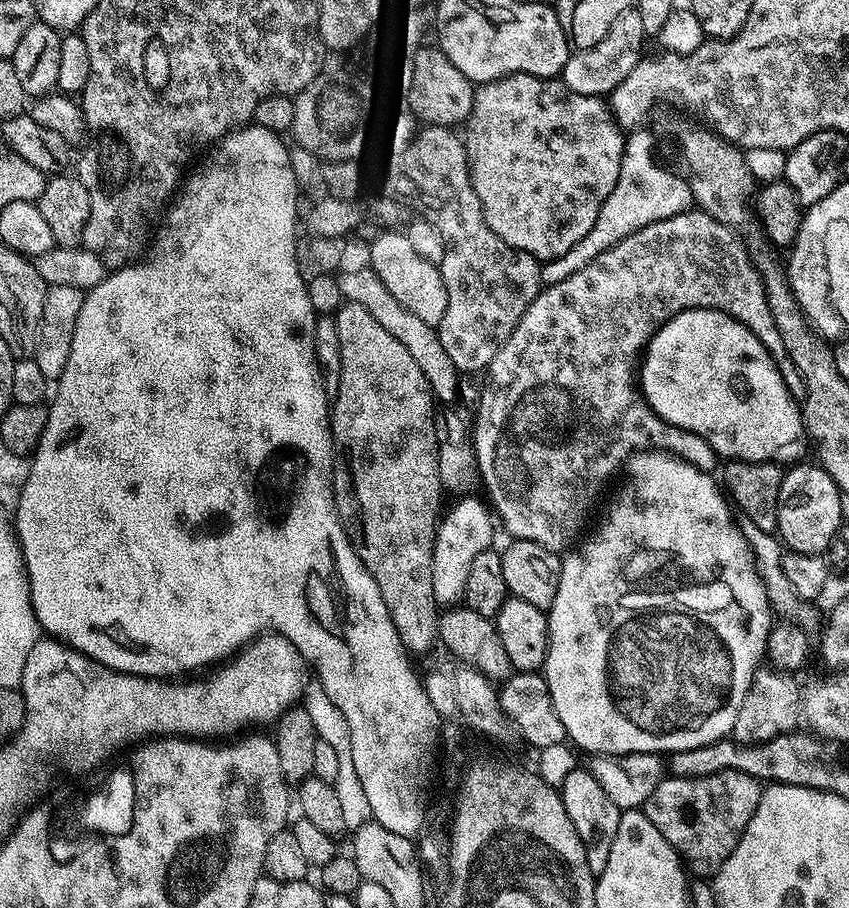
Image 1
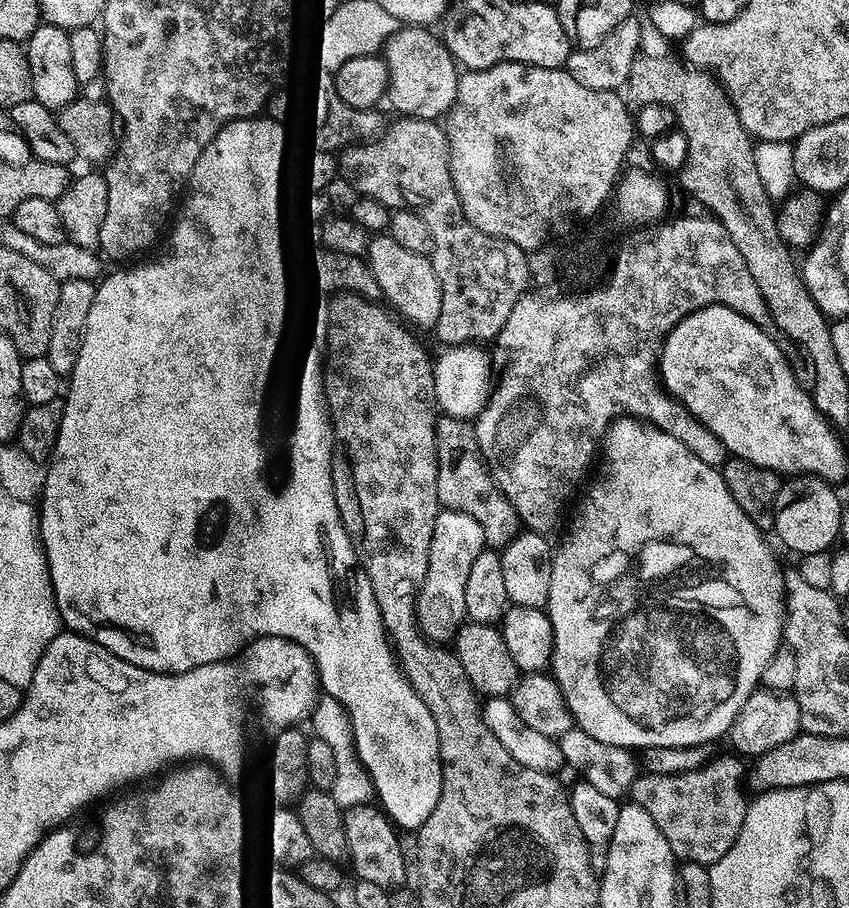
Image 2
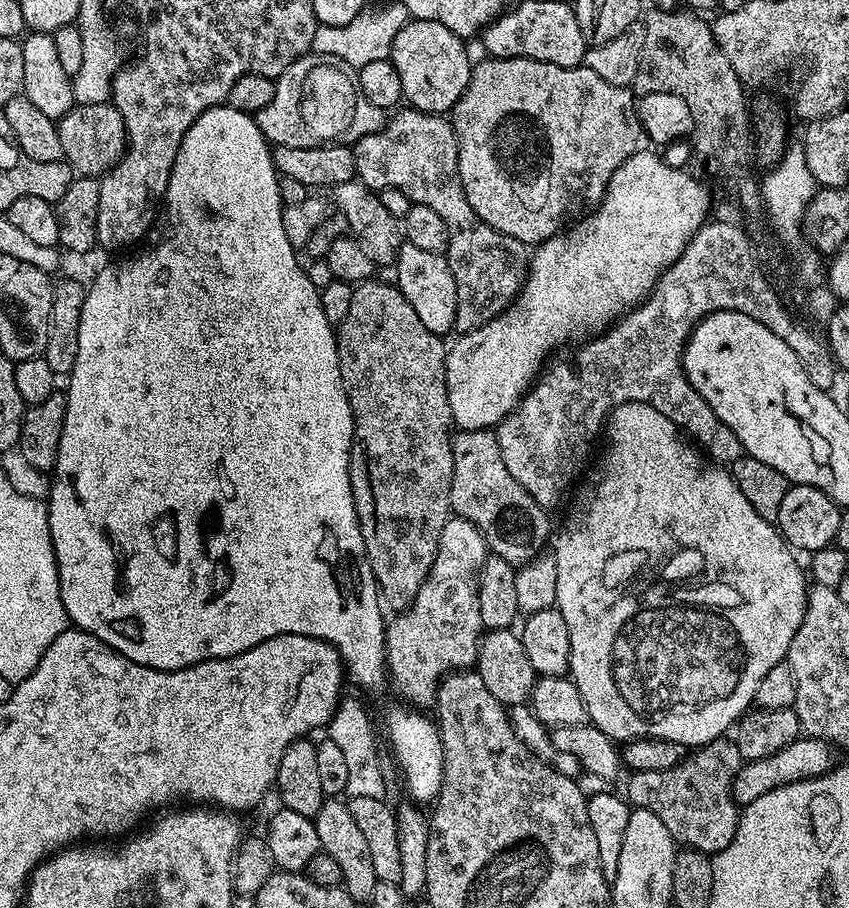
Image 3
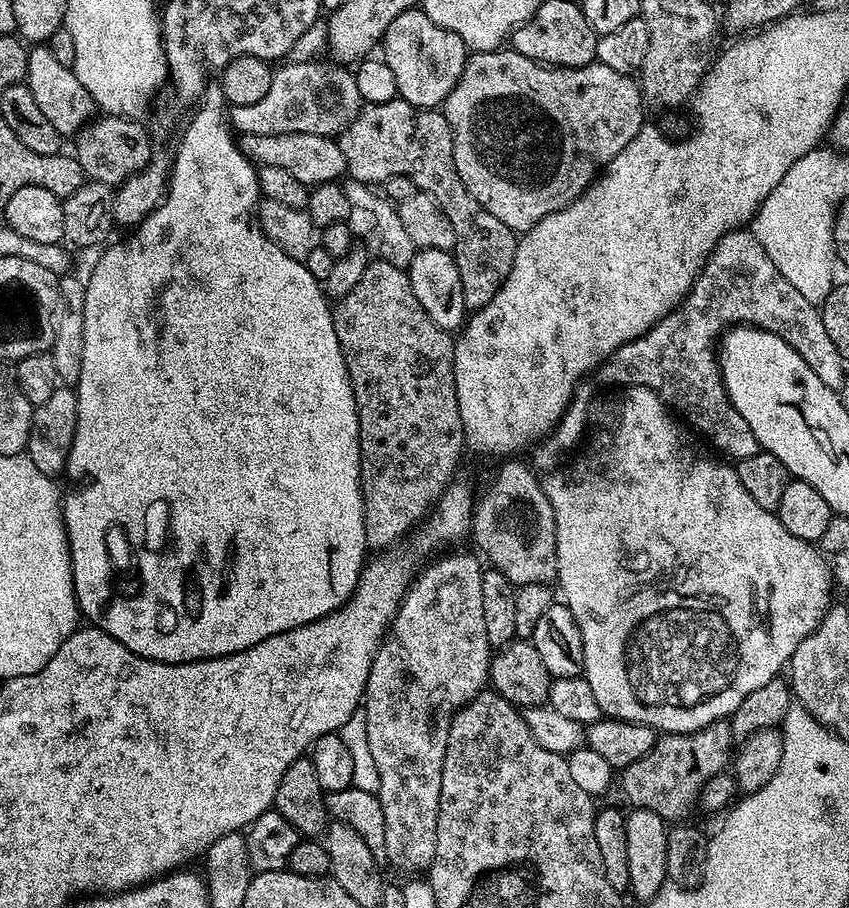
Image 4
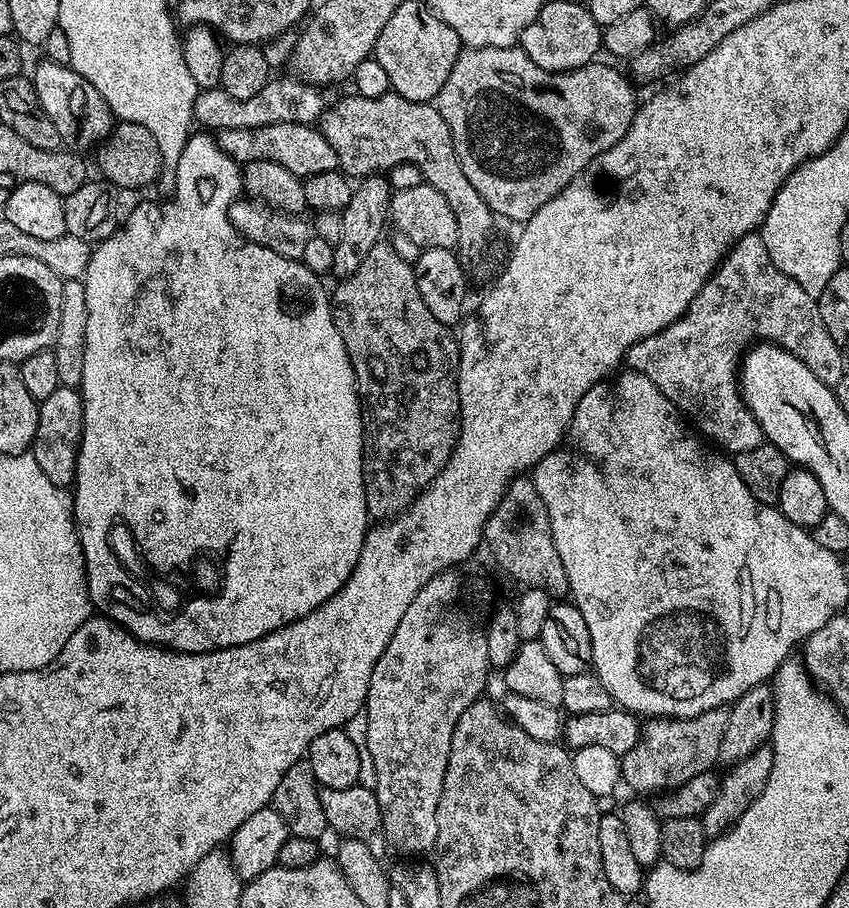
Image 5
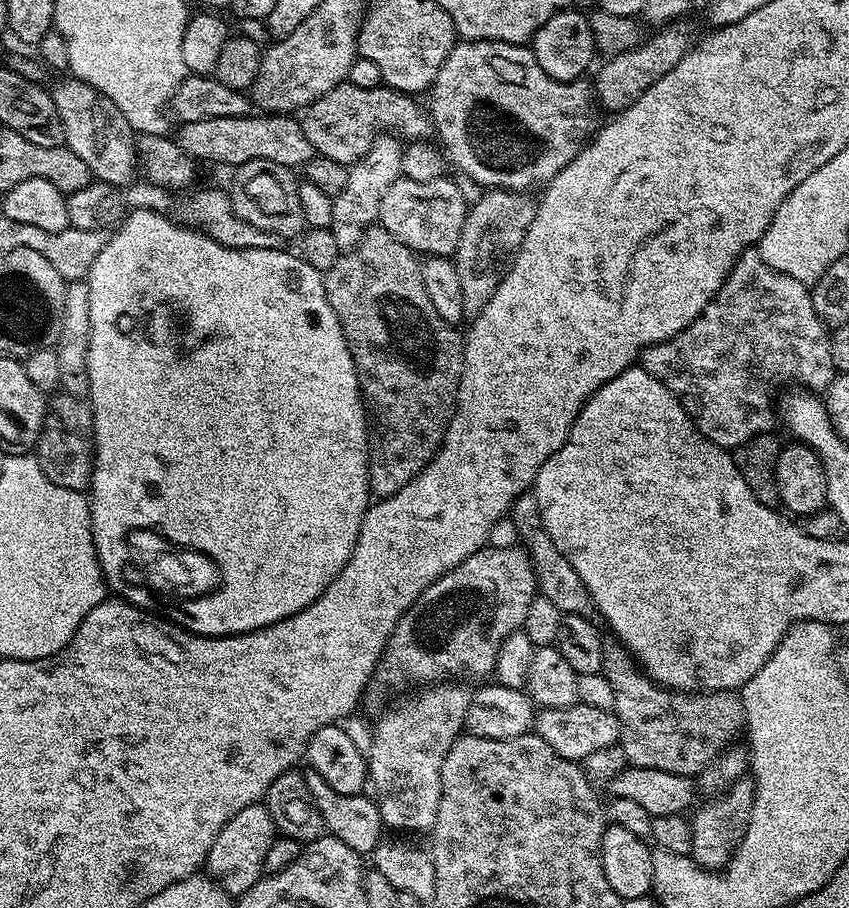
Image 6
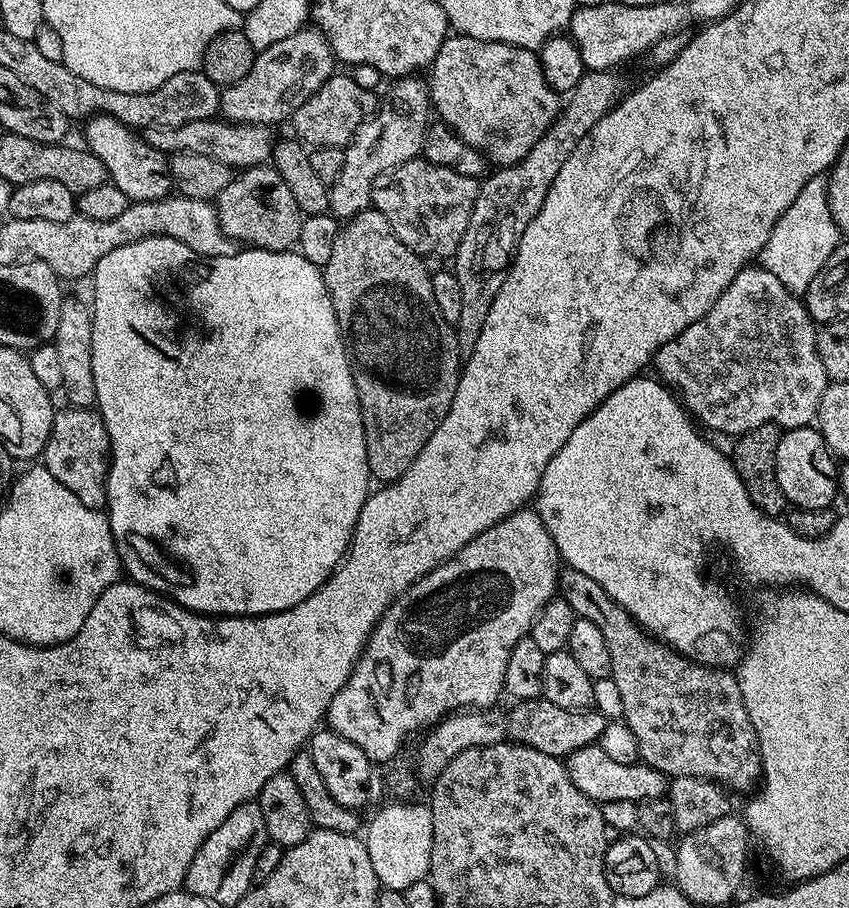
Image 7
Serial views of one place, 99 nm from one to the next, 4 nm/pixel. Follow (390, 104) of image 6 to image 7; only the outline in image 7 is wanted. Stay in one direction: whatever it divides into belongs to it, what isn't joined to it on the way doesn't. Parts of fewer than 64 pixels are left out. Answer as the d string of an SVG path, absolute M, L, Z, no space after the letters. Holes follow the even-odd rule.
M333 74L322 87L298 110L290 121L290 127L293 128L295 135L299 137L305 145L312 148L321 148L322 146L334 146L335 148L344 148L352 141L352 135L358 130L358 126L367 120L378 107L378 96L376 92L362 90L358 82L352 80L351 75Z

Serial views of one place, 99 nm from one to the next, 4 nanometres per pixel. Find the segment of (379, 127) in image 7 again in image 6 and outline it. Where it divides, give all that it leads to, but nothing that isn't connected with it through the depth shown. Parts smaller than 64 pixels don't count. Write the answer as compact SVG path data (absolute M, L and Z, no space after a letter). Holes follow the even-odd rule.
M391 134L377 136L368 153L357 164L349 167L346 190L332 197L334 218L331 230L341 253L351 252L356 248L366 230L379 221L382 198L386 198L386 190L390 190L390 186L394 186L394 182L401 179L403 153L404 144L397 137Z

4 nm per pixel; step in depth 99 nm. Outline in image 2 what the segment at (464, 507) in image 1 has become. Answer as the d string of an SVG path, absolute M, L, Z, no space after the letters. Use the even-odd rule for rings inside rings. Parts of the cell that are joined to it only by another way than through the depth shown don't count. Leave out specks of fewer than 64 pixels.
M441 511L440 517L434 522L428 577L424 579L422 589L422 624L425 629L451 633L465 623L468 614L466 578L470 578L470 566L474 566L474 558L478 558L485 548L484 530L470 514Z

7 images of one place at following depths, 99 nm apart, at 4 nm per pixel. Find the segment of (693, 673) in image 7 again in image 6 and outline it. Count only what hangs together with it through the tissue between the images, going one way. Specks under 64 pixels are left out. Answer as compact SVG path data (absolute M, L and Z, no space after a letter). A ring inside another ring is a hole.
M525 494L512 503L510 509L510 521L516 527L516 532L520 535L519 543L522 545L528 557L532 559L532 566L536 570L536 586L539 595L550 598L554 606L558 606L561 614L569 616L591 617L594 612L594 605L582 578L578 578L578 570L566 562L562 550L554 546L550 534L546 534L544 523L538 510L538 502L535 495ZM619 642L604 645L604 666L602 674L614 686L612 711L620 720L619 747L624 750L624 759L634 768L666 770L670 774L697 777L701 768L711 764L717 754L741 735L745 727L744 701L735 691L726 692L678 692L655 683L645 674L631 652Z

